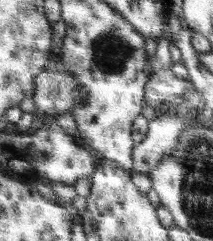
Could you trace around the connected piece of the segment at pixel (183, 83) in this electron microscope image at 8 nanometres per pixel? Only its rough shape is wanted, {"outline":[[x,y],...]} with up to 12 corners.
{"outline":[[156,69],[146,82],[144,102],[159,102],[193,91],[188,78]]}

